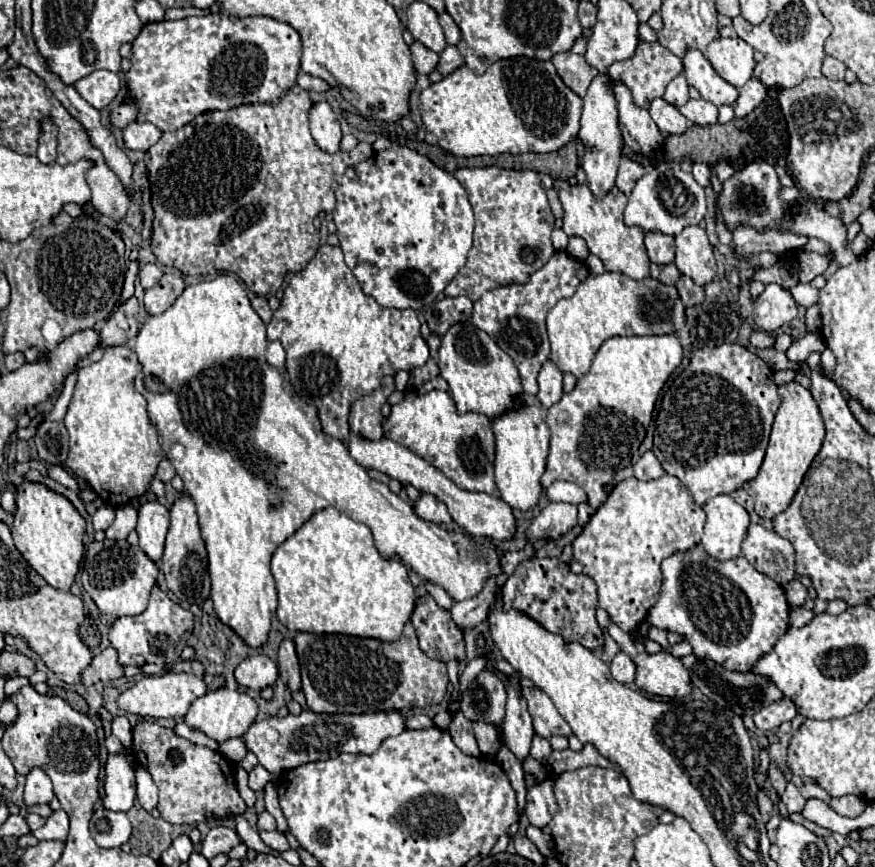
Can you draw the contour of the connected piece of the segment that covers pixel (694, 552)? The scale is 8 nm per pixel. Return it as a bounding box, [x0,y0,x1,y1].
[646,544,790,672]

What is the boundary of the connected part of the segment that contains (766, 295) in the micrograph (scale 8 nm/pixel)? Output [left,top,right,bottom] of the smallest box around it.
[754,284,798,332]

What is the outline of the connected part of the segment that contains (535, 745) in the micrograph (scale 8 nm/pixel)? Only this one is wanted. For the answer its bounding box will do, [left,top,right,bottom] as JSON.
[530,734,552,764]

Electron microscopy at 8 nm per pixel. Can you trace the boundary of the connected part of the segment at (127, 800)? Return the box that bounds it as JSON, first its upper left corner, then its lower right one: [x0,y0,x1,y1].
[104,750,136,812]

